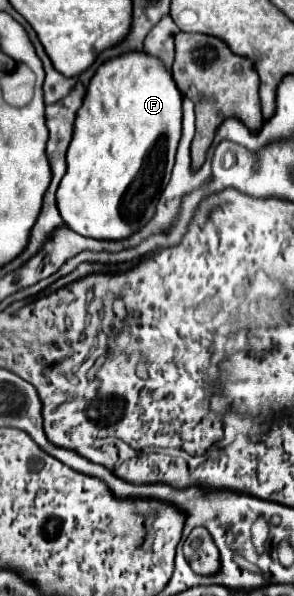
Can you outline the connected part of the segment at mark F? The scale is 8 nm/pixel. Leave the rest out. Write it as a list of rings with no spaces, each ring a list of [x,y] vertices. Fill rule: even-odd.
[[[129,51],[99,65],[77,111],[73,139],[67,149],[67,173],[57,189],[57,207],[63,221],[79,235],[93,239],[123,239],[141,229],[153,217],[161,191],[171,177],[181,139],[181,119],[183,93],[157,57],[145,51]]]

